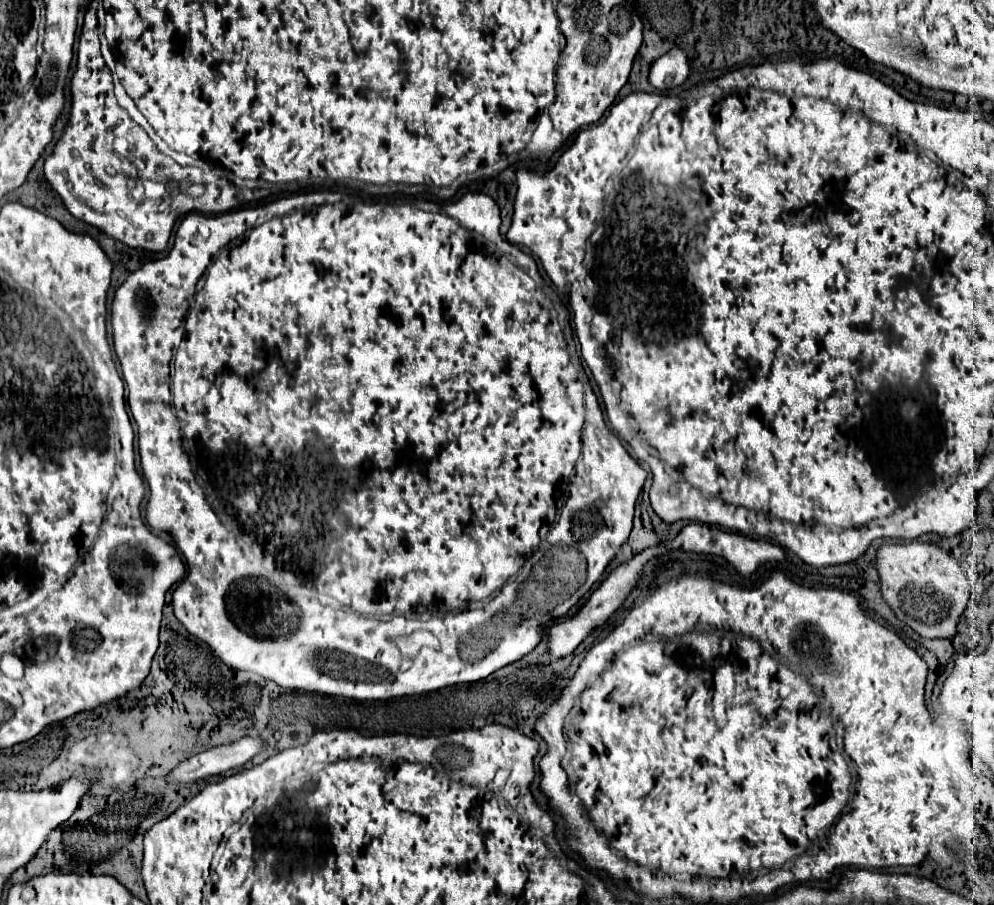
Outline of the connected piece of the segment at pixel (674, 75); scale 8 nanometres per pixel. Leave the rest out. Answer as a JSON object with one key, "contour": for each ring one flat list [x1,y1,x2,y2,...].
{"contour":[[674,47,672,51,668,51,666,55,662,55,660,59,652,63,648,81,652,87,662,89,662,91,676,89,686,81,688,73,690,73,690,65,688,65,686,53]]}

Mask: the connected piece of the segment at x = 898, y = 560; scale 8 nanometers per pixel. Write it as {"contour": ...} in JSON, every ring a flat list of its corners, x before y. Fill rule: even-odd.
{"contour":[[928,541,880,545,876,551,876,569,882,597,902,623,926,639,946,639,956,633,956,623,972,597,972,583,950,553]]}

